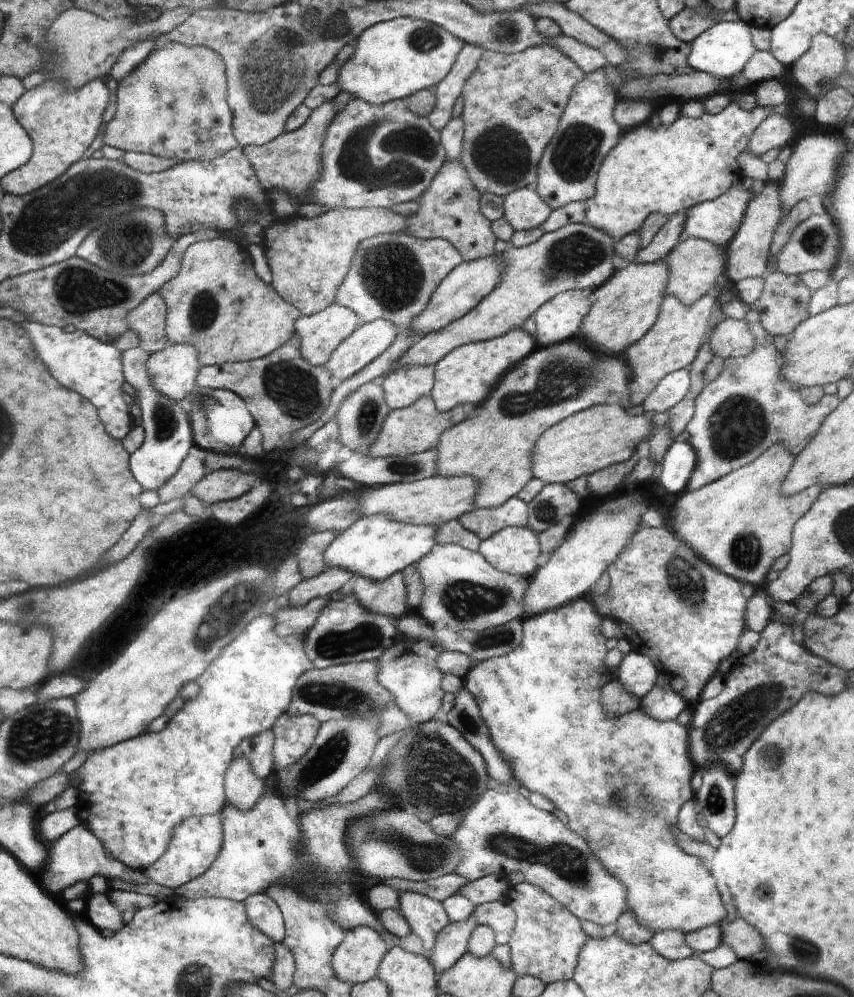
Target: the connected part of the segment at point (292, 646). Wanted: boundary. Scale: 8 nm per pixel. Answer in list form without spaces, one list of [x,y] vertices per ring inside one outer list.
[[[271,609],[257,616],[252,622],[249,622],[247,628],[225,648],[223,655],[211,664],[211,667],[204,673],[204,676],[199,678],[197,682],[201,686],[201,691],[198,697],[186,702],[185,707],[170,720],[164,732],[159,731],[151,734],[146,732],[136,738],[94,752],[77,772],[69,776],[70,782],[68,788],[74,787],[78,789],[81,794],[80,804],[77,804],[81,824],[92,829],[93,833],[96,833],[103,840],[105,846],[115,855],[115,858],[125,862],[133,869],[147,872],[152,864],[166,854],[172,842],[176,827],[180,826],[180,824],[190,817],[204,817],[206,815],[222,813],[229,804],[229,798],[227,797],[227,772],[234,764],[239,754],[241,744],[248,737],[259,735],[260,732],[267,731],[275,726],[276,719],[278,719],[280,715],[286,714],[288,705],[291,704],[292,689],[296,684],[296,680],[304,674],[304,671],[310,671],[311,668],[314,667],[303,645],[305,642],[304,636],[305,635],[288,635],[283,637],[277,633],[275,631],[275,620],[271,615]]]

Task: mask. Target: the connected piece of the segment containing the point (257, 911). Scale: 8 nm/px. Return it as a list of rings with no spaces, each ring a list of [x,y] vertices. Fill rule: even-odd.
[[[256,893],[250,895],[245,903],[249,919],[256,928],[271,936],[275,942],[286,938],[283,911],[271,897],[264,893]]]

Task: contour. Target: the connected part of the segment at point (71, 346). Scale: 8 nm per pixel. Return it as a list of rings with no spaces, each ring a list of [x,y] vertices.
[[[42,320],[22,324],[32,335],[36,348],[40,348],[40,356],[44,356],[44,362],[52,368],[52,372],[56,372],[56,378],[62,384],[68,384],[68,388],[88,396],[100,408],[100,414],[104,416],[104,424],[108,424],[108,432],[112,432],[112,436],[124,441],[136,425],[124,392],[127,376],[123,351],[113,342],[100,340],[99,337],[92,336],[91,333],[80,328],[73,333],[68,333],[62,327]]]

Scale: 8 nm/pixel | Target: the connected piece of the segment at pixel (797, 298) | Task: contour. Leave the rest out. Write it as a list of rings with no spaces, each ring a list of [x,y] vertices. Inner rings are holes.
[[[776,270],[764,277],[762,294],[752,308],[757,310],[759,324],[763,325],[767,333],[773,337],[780,334],[790,337],[796,326],[811,316],[809,313],[811,294],[811,290],[798,275],[787,275]]]

